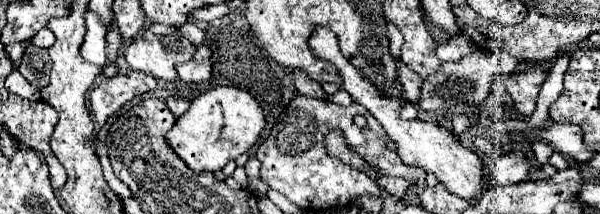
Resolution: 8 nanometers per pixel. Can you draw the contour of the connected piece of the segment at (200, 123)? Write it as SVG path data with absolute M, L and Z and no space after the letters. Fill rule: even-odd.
M214 87L190 103L188 113L178 117L172 131L168 131L168 145L182 157L182 161L198 171L218 171L228 161L252 149L266 127L264 111L258 101L238 87Z

